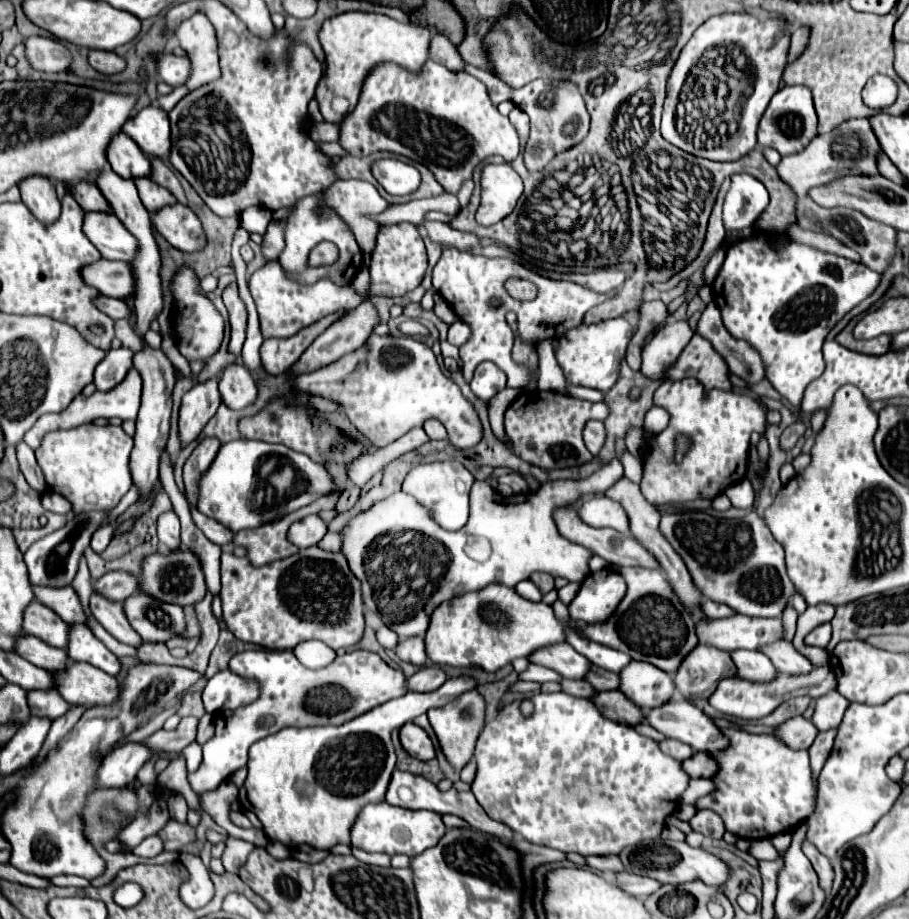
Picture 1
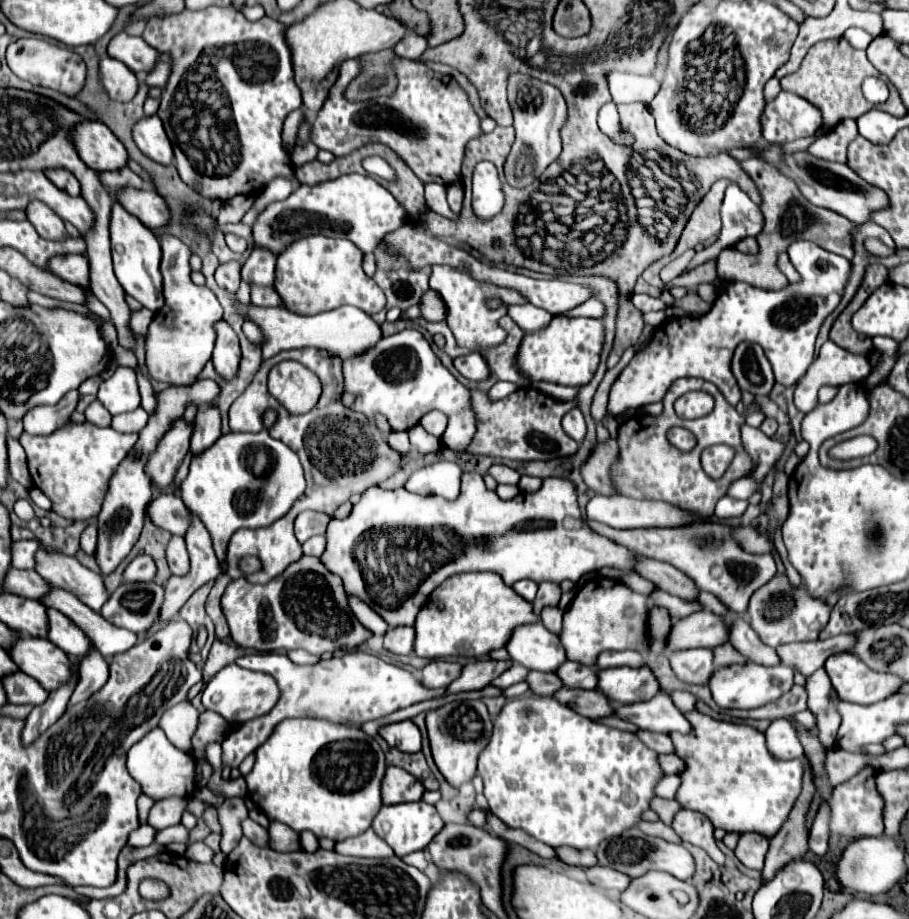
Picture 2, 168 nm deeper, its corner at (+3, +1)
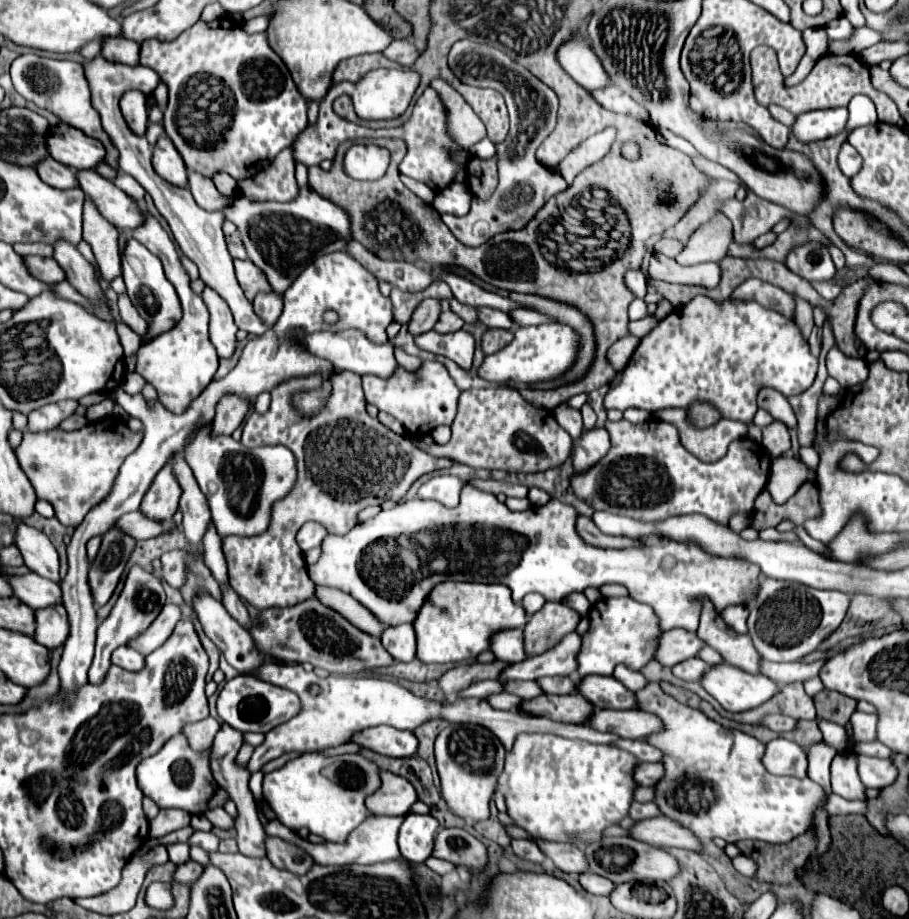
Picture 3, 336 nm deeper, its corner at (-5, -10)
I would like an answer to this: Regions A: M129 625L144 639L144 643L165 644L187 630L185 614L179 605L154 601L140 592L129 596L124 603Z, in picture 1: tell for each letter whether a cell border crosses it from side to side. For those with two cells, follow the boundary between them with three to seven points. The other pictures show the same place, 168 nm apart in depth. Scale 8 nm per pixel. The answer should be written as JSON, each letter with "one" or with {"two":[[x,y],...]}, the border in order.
{"A":"one"}

